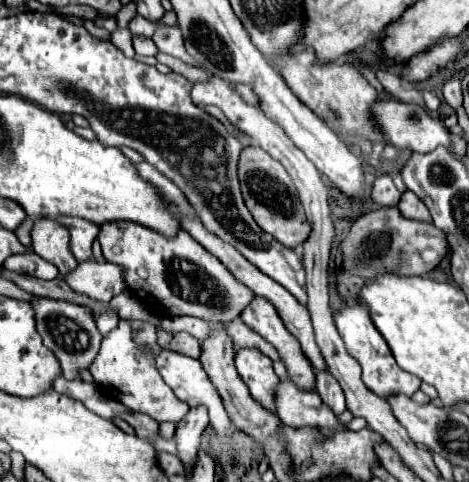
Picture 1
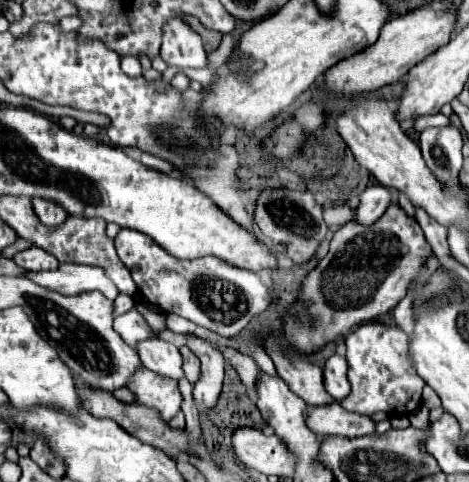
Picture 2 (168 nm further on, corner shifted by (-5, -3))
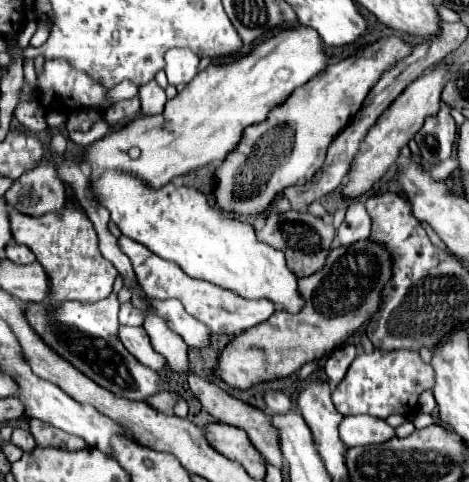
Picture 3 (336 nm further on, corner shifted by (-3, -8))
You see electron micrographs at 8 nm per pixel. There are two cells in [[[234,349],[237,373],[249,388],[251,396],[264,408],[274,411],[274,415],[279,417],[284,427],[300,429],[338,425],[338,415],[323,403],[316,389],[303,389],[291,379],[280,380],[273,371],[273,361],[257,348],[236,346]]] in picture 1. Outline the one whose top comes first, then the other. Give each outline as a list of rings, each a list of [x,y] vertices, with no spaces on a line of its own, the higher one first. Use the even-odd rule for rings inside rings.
[[[236,346],[234,364],[237,373],[259,404],[274,411],[274,387],[280,378],[273,371],[273,361],[261,350]]]
[[[291,379],[280,380],[274,387],[274,415],[279,417],[284,427],[293,429],[338,425],[338,415],[323,403],[316,389],[303,389]]]

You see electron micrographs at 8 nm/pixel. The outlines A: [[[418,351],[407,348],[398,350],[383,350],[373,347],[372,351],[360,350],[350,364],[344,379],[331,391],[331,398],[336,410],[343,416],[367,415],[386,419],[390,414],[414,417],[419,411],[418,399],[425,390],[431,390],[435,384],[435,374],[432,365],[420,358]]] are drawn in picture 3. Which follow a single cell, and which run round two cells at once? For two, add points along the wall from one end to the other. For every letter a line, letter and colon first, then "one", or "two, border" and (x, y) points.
A: one

